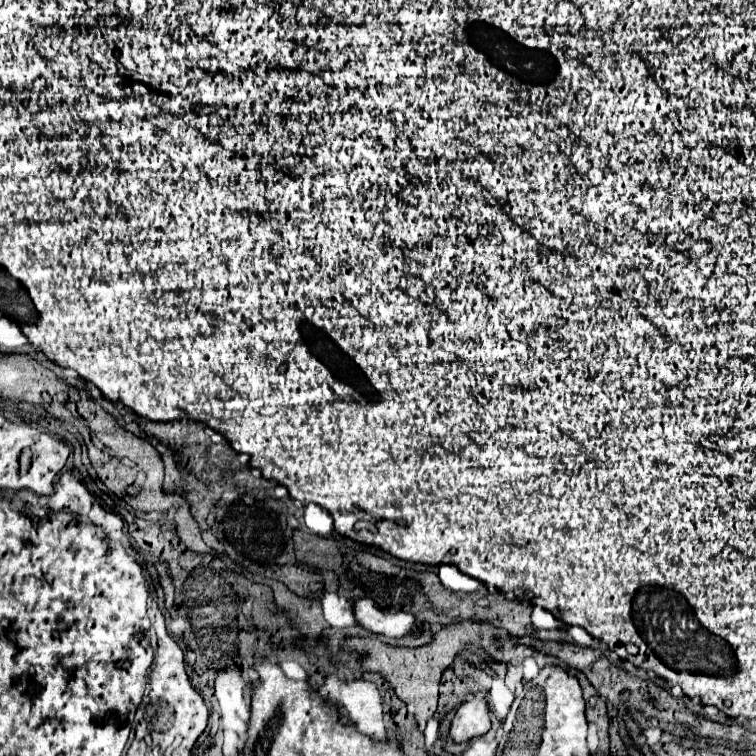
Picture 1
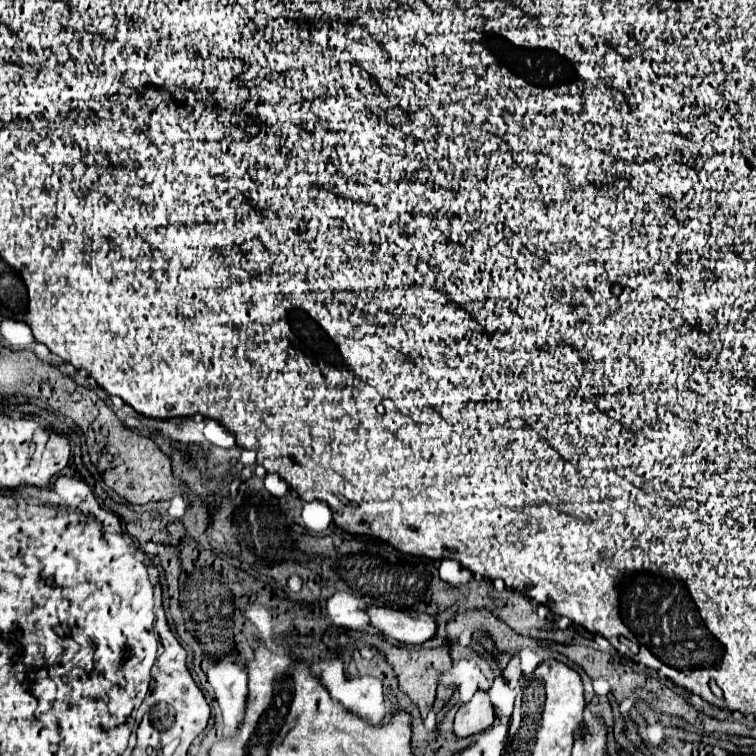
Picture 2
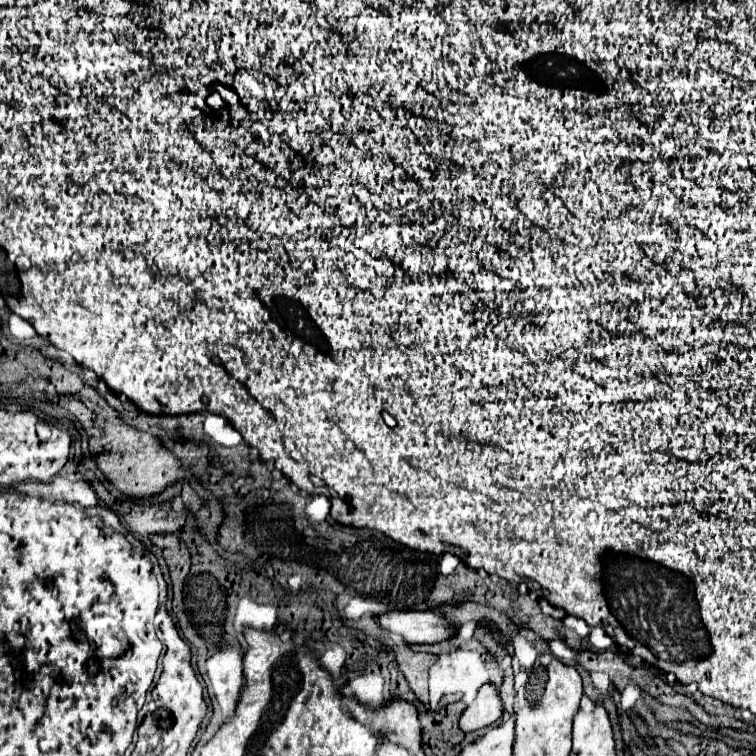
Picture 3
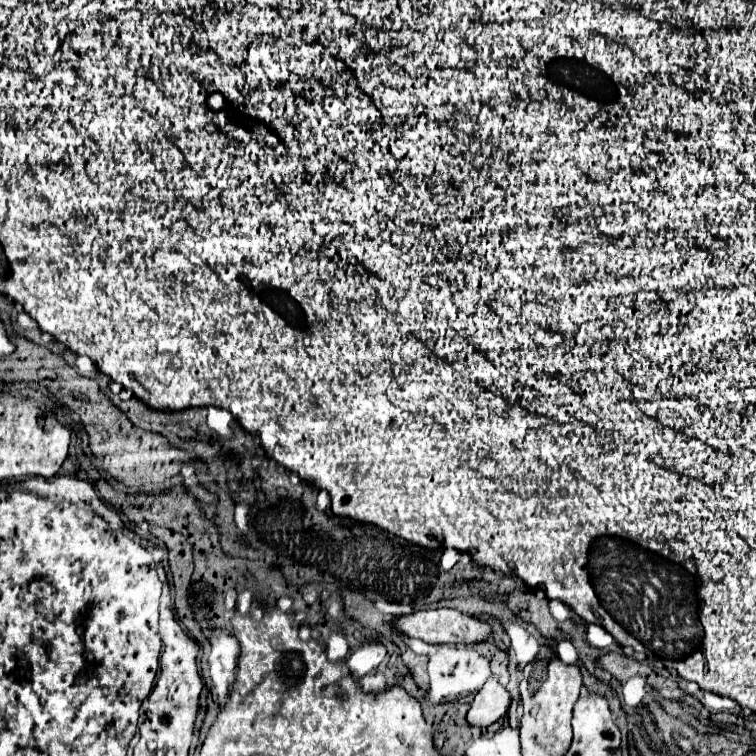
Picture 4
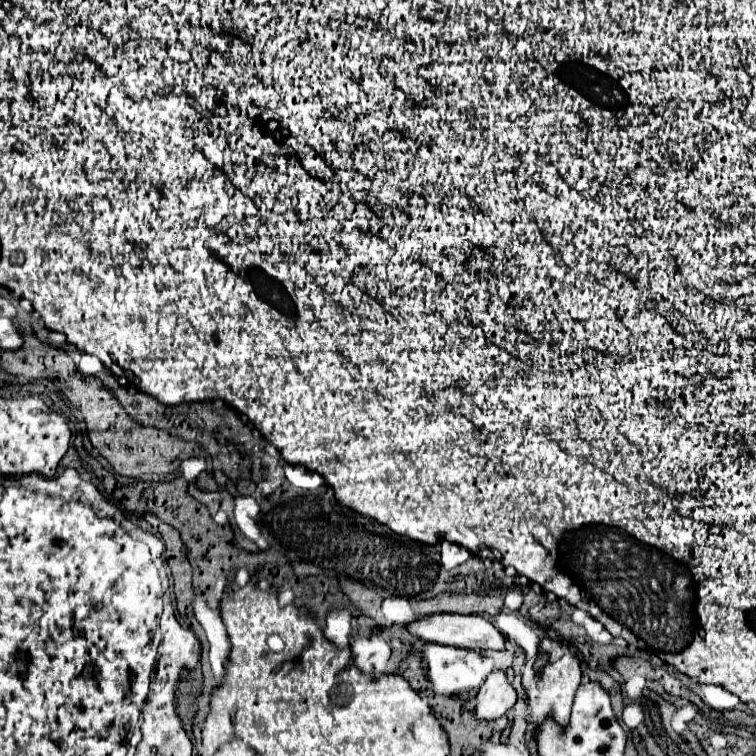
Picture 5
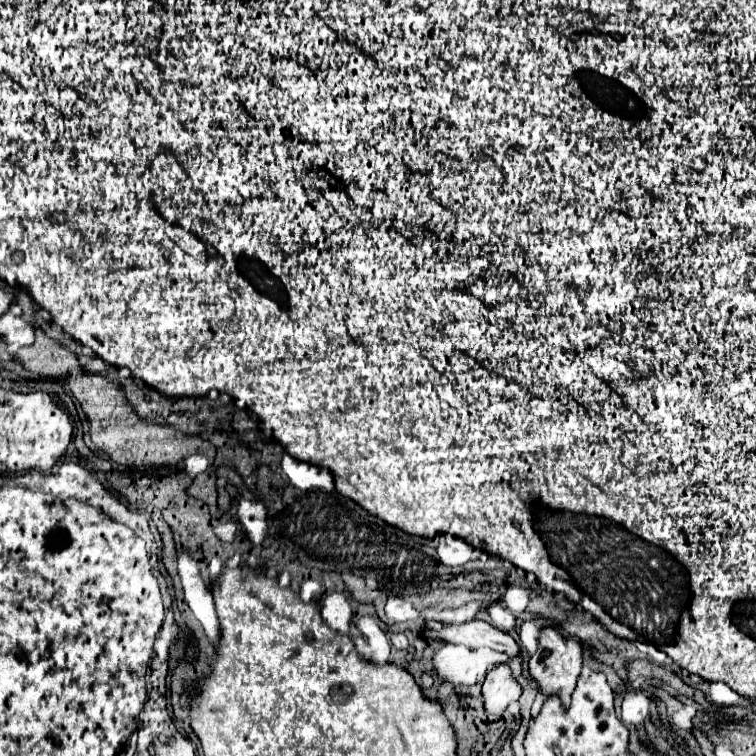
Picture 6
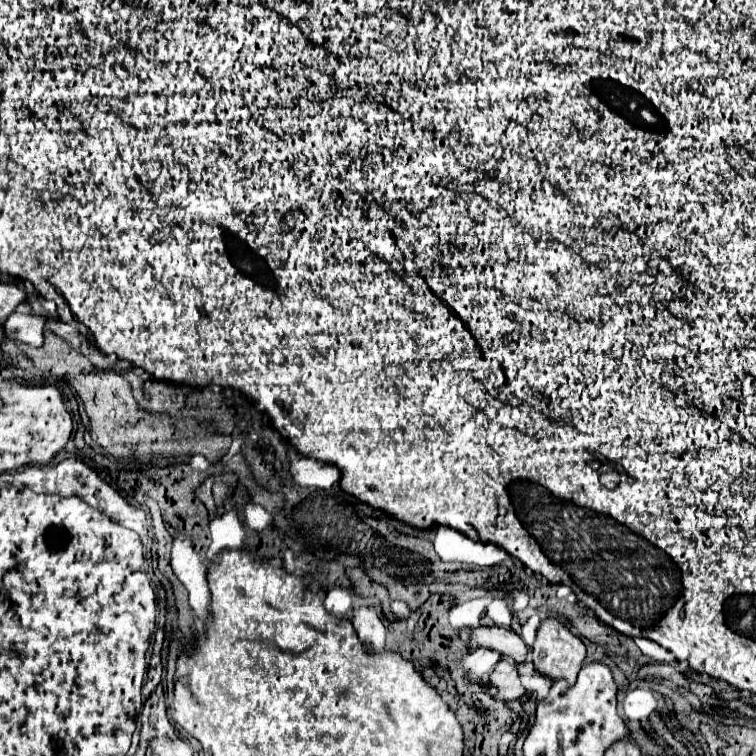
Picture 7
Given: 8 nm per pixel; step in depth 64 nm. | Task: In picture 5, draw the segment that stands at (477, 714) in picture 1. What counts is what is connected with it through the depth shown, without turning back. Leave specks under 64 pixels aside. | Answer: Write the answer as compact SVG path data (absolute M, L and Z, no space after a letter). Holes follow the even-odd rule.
M492 672L476 696L474 716L486 722L498 720L514 706L514 702L516 702L516 692L512 684L506 680L506 674Z

